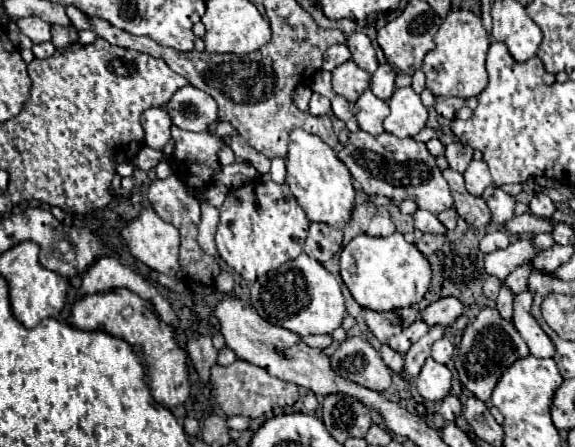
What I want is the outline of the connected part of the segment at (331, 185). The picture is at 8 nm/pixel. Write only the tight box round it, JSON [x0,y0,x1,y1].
[285,130,355,226]

